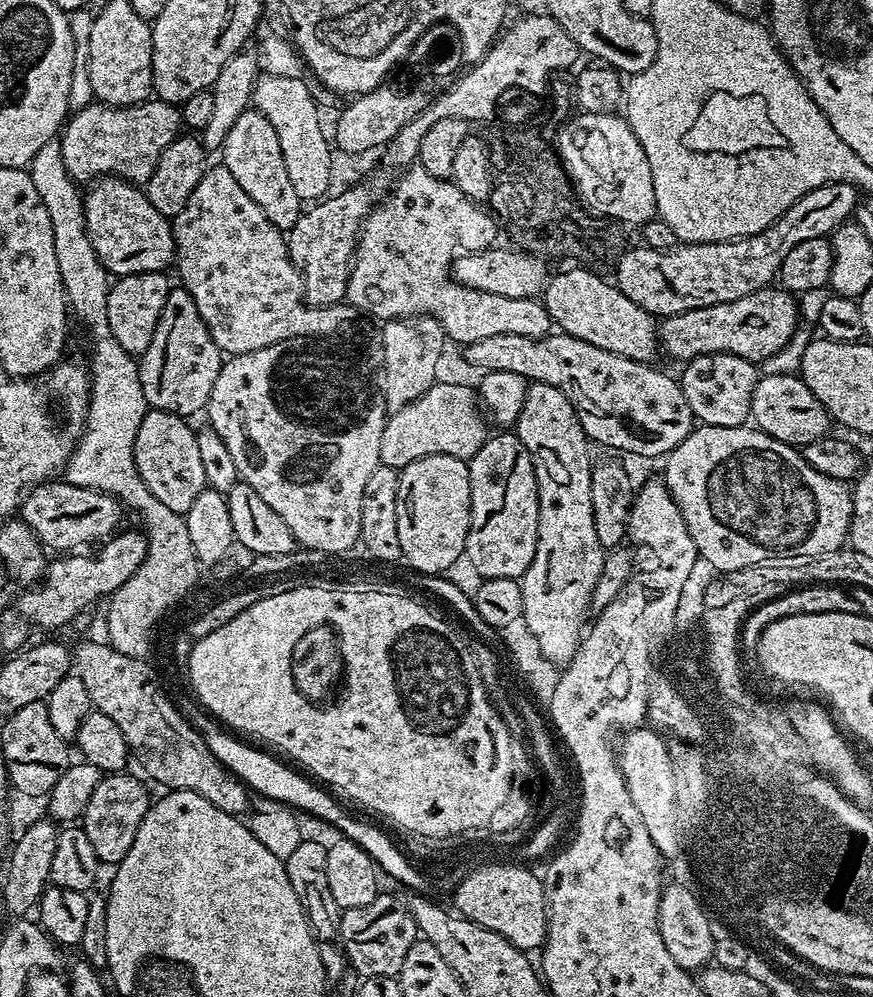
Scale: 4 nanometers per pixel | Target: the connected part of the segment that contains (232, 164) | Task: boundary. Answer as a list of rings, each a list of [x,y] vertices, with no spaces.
[[[255,110],[244,112],[226,135],[223,154],[223,167],[228,168],[230,174],[234,174],[238,186],[242,186],[242,190],[246,190],[250,198],[254,198],[254,203],[262,210],[262,214],[266,214],[266,218],[270,218],[276,228],[287,234],[294,222],[298,222],[302,201],[290,182],[282,146],[279,145],[278,134],[275,133],[269,118]]]

